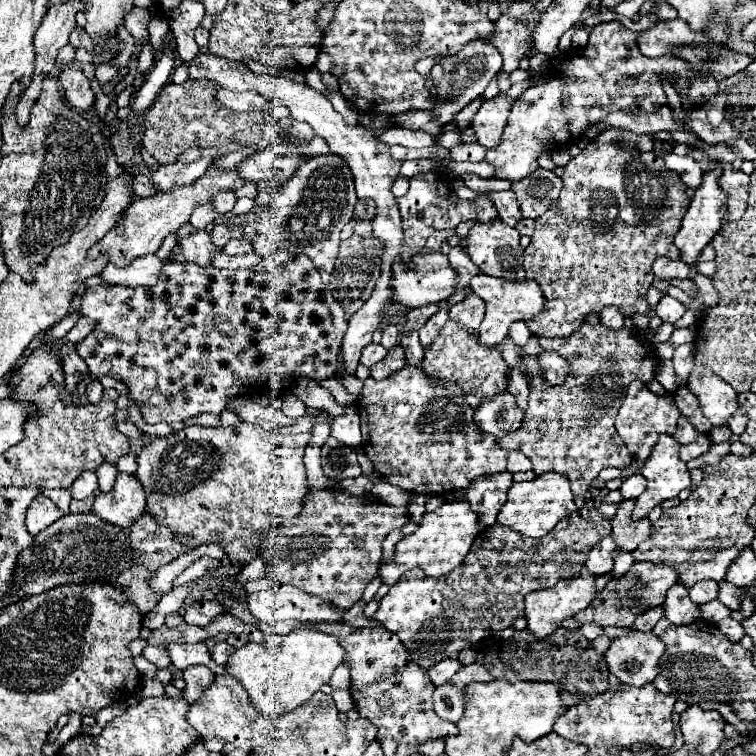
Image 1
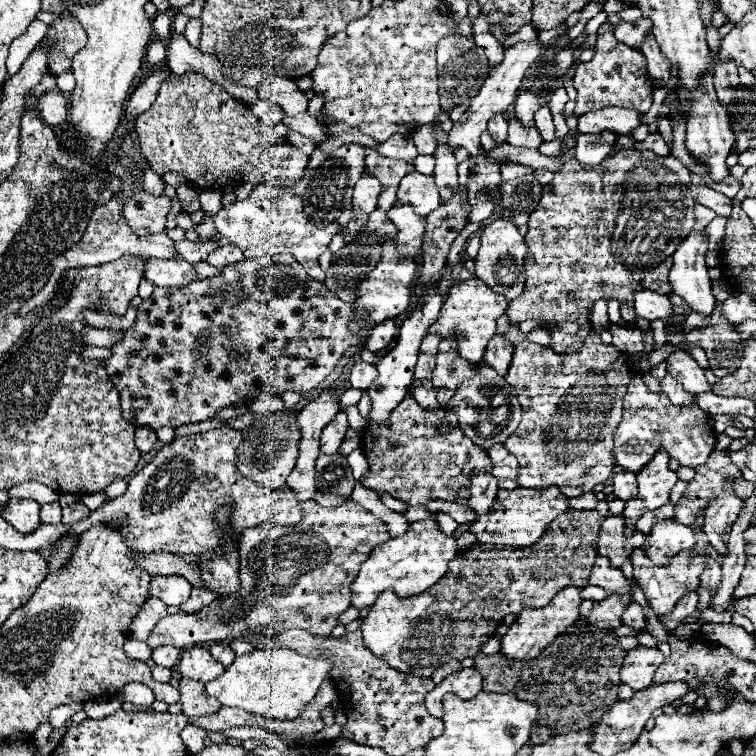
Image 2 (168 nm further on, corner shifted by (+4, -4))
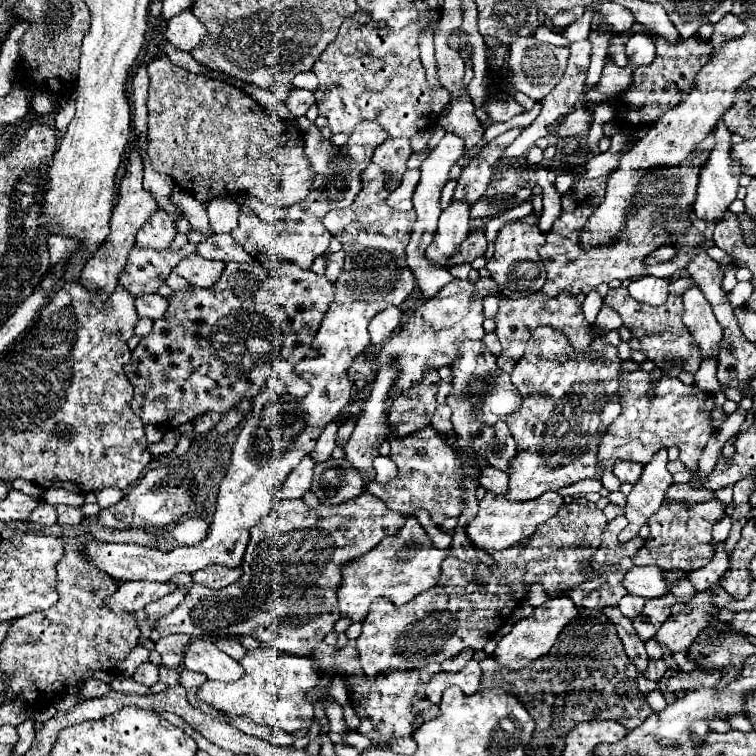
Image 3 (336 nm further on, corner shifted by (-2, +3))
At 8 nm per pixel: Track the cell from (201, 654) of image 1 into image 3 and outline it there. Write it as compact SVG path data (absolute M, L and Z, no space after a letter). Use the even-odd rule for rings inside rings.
M195 639L189 643L183 657L183 665L189 671L203 673L207 675L207 679L217 681L237 681L239 677L245 675L239 661L219 651L217 645L207 639Z

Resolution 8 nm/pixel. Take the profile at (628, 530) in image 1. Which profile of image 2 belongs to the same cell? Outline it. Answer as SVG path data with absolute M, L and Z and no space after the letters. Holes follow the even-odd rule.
M607 516L601 524L601 536L597 544L597 554L607 556L611 566L621 567L627 552L627 538L625 538L625 518L623 516Z

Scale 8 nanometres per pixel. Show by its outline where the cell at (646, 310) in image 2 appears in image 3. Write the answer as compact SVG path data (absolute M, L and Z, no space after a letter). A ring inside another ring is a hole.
M643 277L639 281L629 283L629 293L639 303L647 305L663 305L669 297L669 281L659 277Z

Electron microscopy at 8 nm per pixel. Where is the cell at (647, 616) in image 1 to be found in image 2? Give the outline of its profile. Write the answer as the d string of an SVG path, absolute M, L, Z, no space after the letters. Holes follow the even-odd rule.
M635 602L629 604L629 608L623 612L623 624L627 624L629 628L637 628L637 630L645 628L645 614L639 604Z

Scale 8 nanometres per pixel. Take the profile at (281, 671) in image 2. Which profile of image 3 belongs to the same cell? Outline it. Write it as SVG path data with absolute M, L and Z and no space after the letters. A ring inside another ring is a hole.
M263 645L247 651L239 663L245 667L245 677L235 683L205 681L197 689L197 701L213 707L217 713L231 717L249 717L259 725L283 729L285 733L295 733L311 725L313 707L307 703L307 693L315 689L319 675L313 671L309 657L295 657Z

